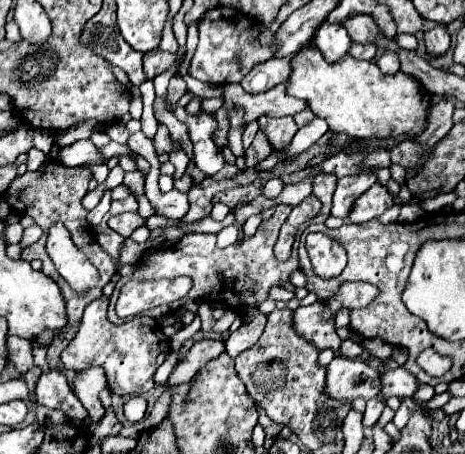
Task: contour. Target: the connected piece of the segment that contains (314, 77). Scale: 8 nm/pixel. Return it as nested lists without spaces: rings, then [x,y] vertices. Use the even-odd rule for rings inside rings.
[[[322,22],[312,36],[312,44],[302,46],[292,58],[292,72],[288,76],[286,94],[304,100],[306,106],[324,118],[332,132],[344,132],[350,138],[392,138],[402,134],[420,134],[426,126],[426,114],[430,106],[430,96],[420,92],[420,80],[414,76],[396,72],[392,76],[382,74],[374,62],[356,60],[348,54],[350,36],[342,24]],[[324,58],[328,60],[324,60]],[[342,58],[342,60],[340,60]],[[336,62],[338,64],[330,64]]]

